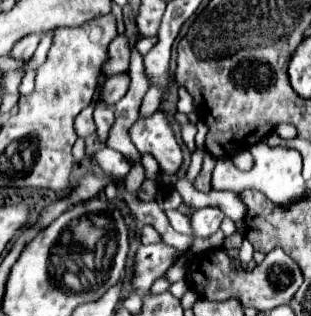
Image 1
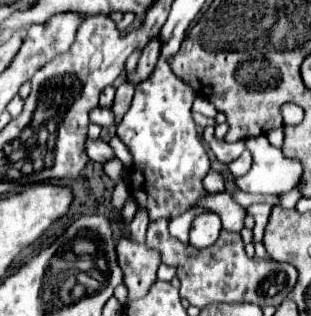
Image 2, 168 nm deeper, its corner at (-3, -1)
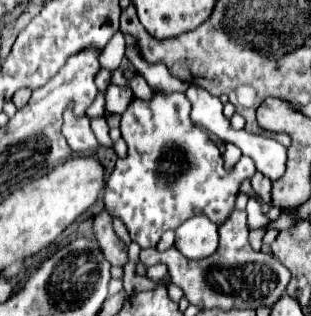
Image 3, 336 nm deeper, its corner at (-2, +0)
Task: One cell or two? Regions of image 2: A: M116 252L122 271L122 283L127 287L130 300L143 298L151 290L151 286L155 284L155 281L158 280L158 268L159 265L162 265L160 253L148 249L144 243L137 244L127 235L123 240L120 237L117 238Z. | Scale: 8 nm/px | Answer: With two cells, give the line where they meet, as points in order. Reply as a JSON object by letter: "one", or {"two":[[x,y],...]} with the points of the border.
{"A":"one"}

